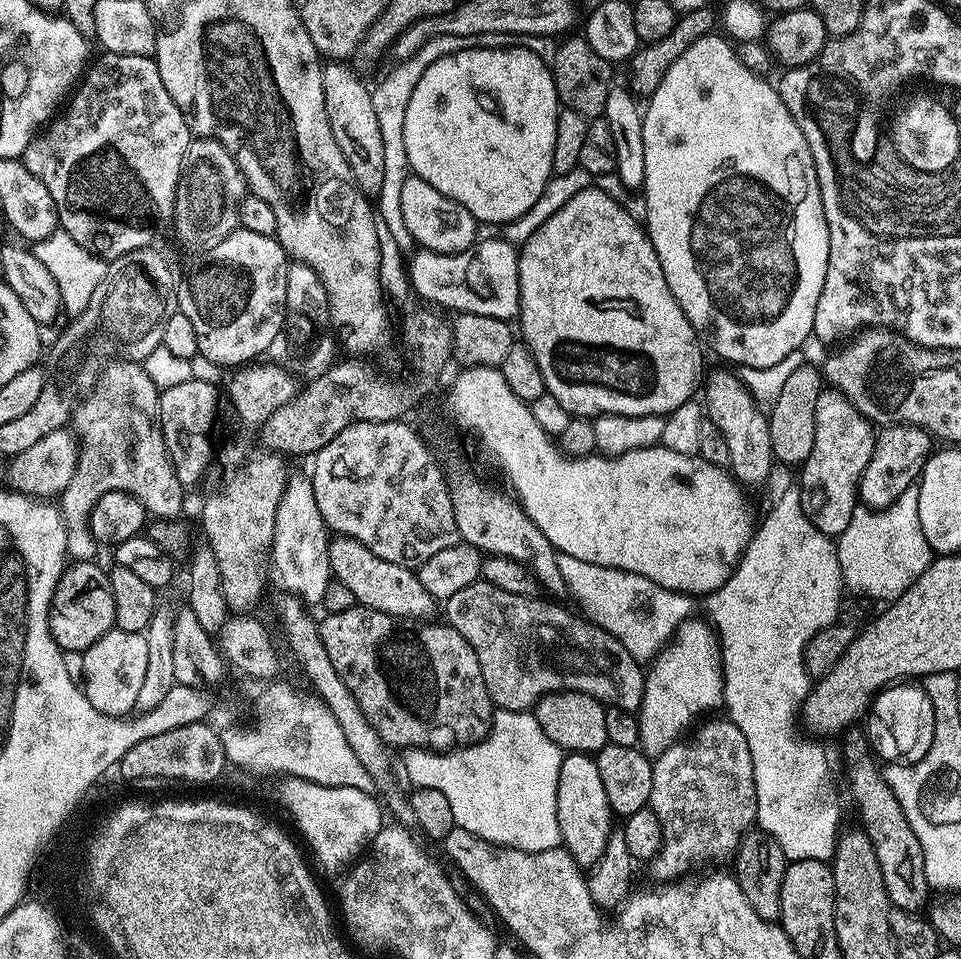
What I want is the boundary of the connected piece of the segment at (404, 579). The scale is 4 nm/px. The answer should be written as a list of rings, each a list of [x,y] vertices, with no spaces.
[[[336,536],[328,545],[332,575],[353,596],[357,605],[374,610],[382,610],[391,616],[411,618],[423,621],[432,618],[438,608],[436,601],[422,586],[419,575],[407,564],[386,562],[386,558],[378,558],[362,542],[349,536]]]

